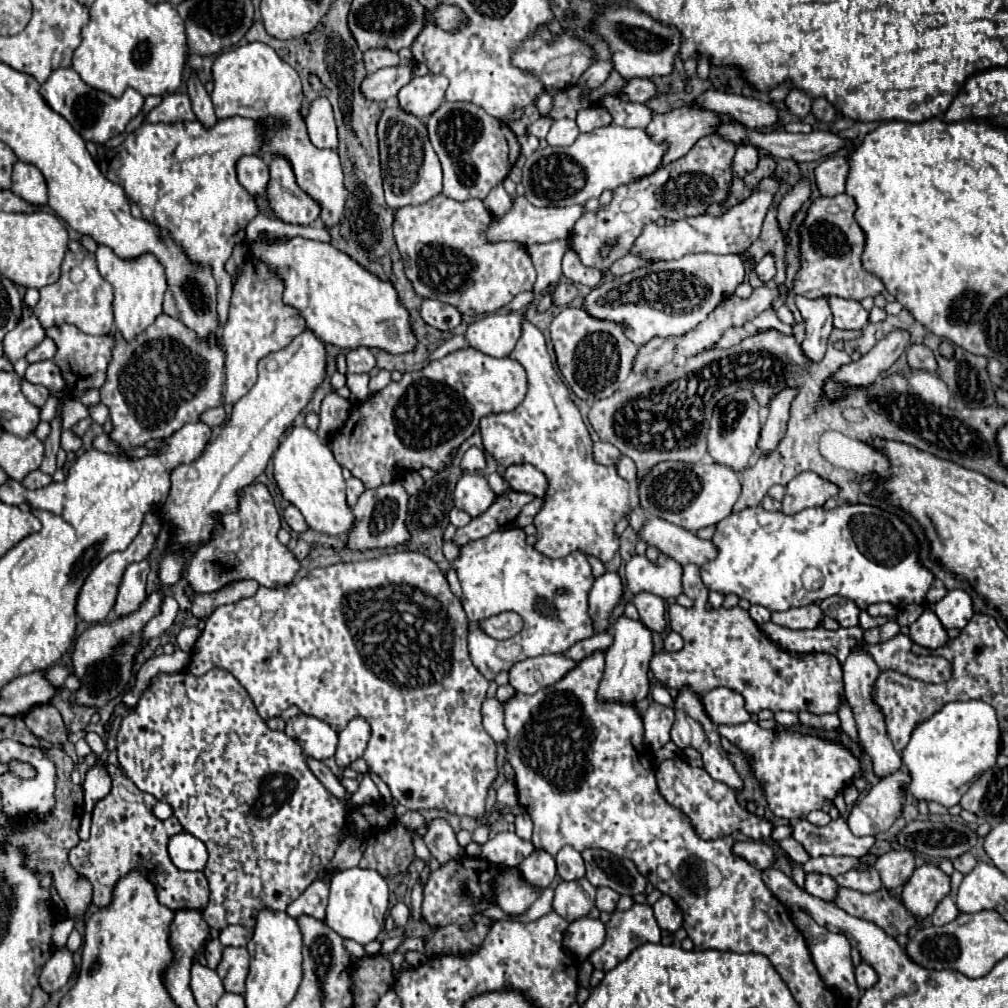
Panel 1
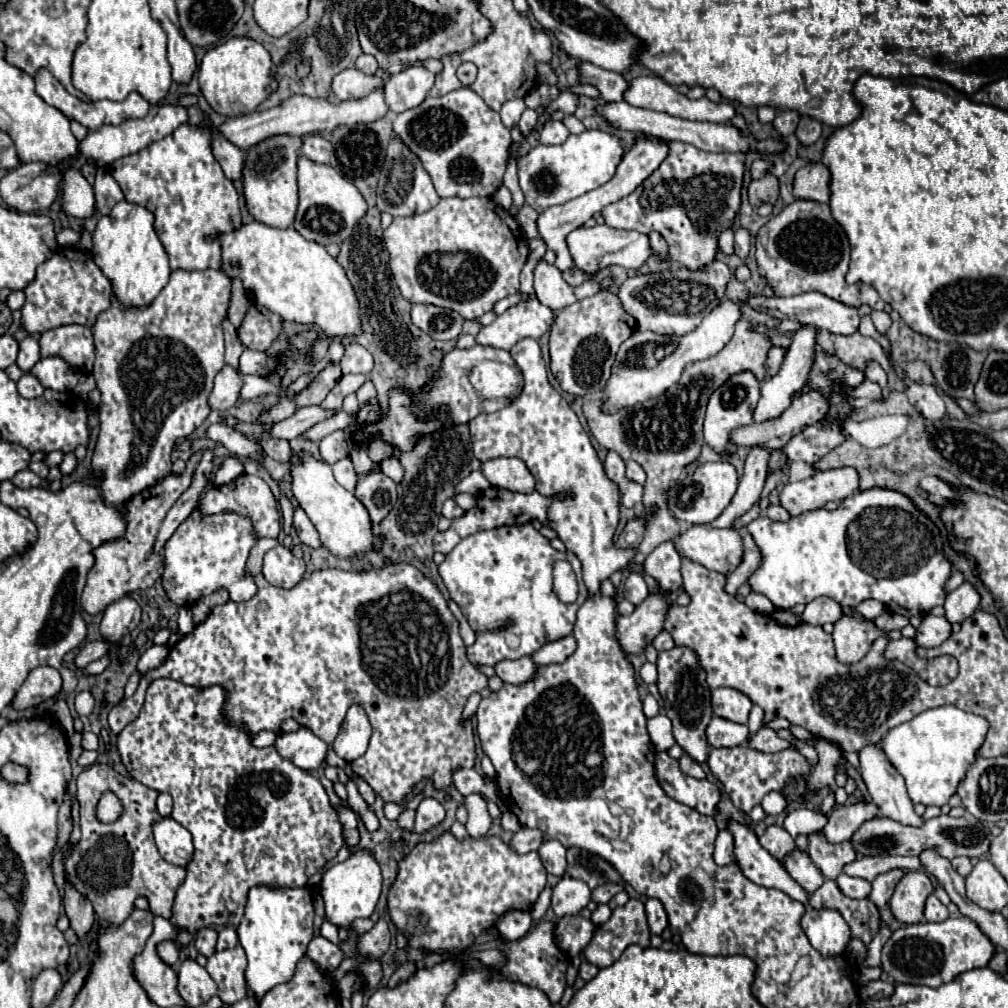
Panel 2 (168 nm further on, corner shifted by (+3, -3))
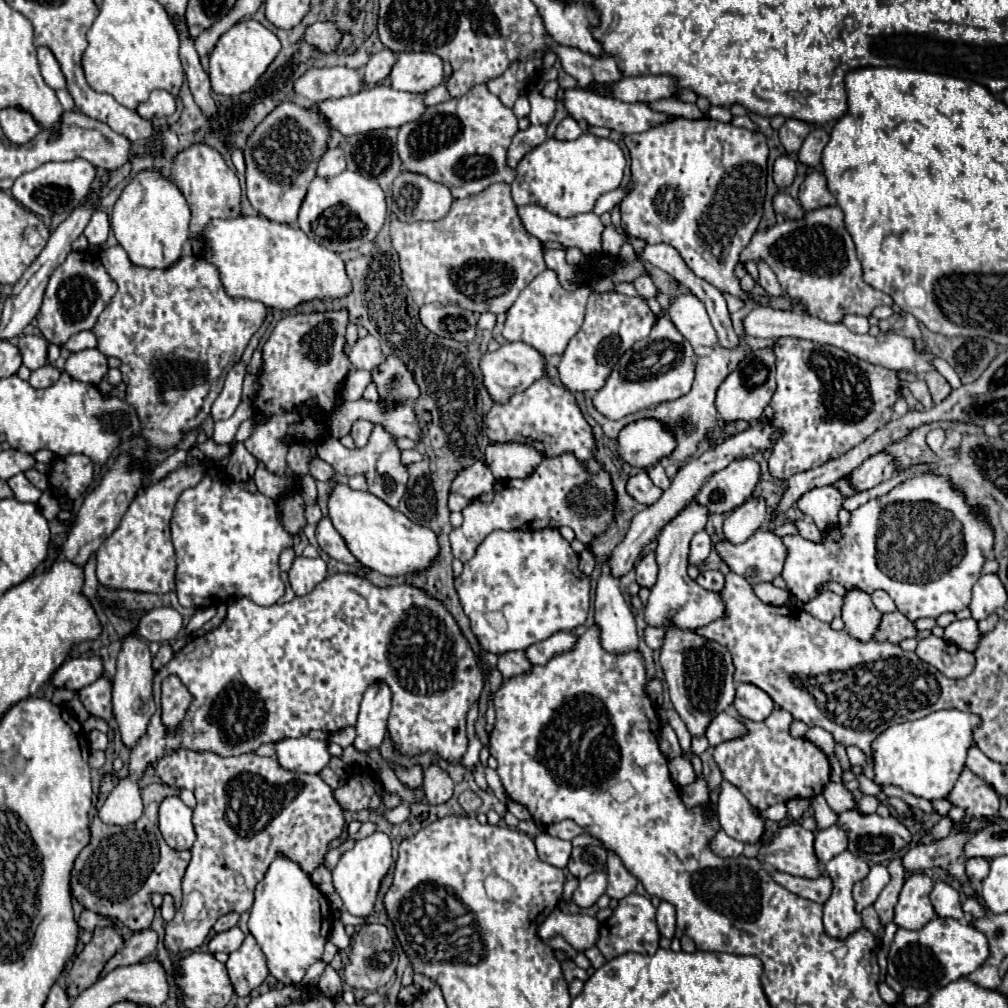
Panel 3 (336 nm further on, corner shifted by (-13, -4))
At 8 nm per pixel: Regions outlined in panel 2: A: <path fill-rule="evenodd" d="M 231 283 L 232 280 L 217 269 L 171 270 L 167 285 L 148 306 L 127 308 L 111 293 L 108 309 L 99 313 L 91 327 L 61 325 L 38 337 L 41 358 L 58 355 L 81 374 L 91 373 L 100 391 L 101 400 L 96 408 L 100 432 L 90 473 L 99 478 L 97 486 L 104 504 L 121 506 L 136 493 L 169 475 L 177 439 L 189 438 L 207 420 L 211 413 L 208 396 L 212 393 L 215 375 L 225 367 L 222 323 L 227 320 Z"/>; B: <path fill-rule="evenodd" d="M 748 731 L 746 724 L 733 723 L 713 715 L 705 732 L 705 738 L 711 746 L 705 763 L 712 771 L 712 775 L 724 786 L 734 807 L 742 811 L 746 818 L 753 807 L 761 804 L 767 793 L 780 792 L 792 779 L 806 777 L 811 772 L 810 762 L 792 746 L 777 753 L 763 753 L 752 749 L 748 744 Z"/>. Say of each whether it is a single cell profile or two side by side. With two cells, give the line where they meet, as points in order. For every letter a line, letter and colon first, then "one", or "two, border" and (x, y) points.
A: two, border (91, 327), (92, 346), (94, 349), (94, 362), (91, 372)
B: two, border (747, 743), (729, 746), (711, 748)

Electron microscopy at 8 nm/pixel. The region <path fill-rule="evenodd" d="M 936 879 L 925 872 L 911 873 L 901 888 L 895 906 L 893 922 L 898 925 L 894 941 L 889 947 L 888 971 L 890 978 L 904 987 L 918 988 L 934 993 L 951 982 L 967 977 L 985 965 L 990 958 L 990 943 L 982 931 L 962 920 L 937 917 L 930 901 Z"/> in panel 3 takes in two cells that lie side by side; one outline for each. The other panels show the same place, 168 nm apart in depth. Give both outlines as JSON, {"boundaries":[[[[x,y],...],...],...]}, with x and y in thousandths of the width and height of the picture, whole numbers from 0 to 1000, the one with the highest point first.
{"boundaries":[[[[918,865],[904,866],[900,870],[888,899],[886,915],[891,920],[899,923],[914,923],[923,913],[930,910],[923,894],[928,874],[929,872],[920,869]]],[[[927,910],[914,923],[891,920],[881,941],[883,970],[897,979],[911,980],[927,985],[943,974],[959,969],[977,957],[982,950],[982,936],[974,924],[954,913]]]]}

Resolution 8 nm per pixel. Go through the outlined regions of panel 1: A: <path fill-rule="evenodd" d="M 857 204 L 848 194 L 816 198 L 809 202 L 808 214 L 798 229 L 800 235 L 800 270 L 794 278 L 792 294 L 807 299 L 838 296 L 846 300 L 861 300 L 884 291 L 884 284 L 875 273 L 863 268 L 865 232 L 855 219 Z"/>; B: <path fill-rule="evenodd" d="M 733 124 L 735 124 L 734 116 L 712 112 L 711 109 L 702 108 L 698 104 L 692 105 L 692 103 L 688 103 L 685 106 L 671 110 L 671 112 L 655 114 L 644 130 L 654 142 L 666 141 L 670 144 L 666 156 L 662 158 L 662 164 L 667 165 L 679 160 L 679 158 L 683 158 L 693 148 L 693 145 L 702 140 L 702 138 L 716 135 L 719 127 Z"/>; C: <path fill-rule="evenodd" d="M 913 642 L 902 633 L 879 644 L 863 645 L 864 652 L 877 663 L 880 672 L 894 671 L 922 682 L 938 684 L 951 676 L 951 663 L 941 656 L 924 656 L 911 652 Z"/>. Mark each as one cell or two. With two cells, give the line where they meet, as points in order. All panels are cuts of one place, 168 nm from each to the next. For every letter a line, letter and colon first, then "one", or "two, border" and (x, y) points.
A: one
B: one
C: one

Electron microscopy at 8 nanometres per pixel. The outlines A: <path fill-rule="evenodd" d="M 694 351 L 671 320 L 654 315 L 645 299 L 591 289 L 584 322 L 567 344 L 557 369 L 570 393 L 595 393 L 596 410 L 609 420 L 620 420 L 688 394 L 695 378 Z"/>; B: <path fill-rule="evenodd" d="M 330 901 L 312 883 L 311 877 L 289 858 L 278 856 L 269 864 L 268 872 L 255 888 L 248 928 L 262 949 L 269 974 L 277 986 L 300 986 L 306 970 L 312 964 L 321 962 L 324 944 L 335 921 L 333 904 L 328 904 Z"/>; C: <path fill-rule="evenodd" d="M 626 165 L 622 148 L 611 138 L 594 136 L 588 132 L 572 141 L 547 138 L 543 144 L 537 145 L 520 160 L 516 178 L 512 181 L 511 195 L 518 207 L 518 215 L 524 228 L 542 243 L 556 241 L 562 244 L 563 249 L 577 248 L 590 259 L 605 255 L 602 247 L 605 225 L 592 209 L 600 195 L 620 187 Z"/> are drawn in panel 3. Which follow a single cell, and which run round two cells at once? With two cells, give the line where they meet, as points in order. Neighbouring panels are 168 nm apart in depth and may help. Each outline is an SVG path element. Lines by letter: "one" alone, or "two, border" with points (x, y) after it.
A: two, border (658, 316), (649, 333), (638, 339), (617, 360), (596, 393)
B: one
C: two, border (518, 207), (528, 203), (537, 203), (560, 216), (570, 216), (587, 211), (591, 212)

